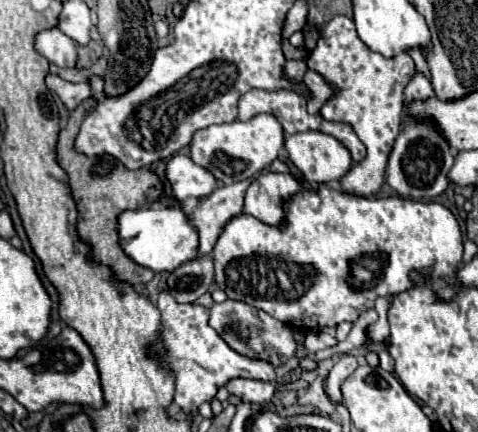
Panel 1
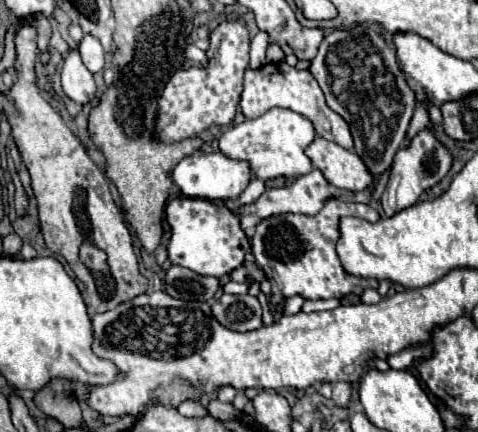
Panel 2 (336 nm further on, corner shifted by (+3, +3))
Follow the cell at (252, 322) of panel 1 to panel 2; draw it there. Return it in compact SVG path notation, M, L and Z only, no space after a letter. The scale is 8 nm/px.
M224 294L222 298L212 302L212 314L222 326L236 332L250 332L262 328L260 302L250 294Z

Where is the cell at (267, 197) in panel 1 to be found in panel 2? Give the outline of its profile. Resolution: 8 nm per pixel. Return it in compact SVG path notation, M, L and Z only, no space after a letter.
M332 198L316 216L302 214L282 214L264 218L252 236L252 252L256 264L266 274L272 284L270 304L278 306L286 298L300 296L304 300L326 300L326 298L344 298L346 294L362 294L366 288L378 288L378 280L366 280L348 274L336 254L336 242L340 238L340 218L356 216L368 222L382 220L380 212L368 204L348 204L344 200Z

